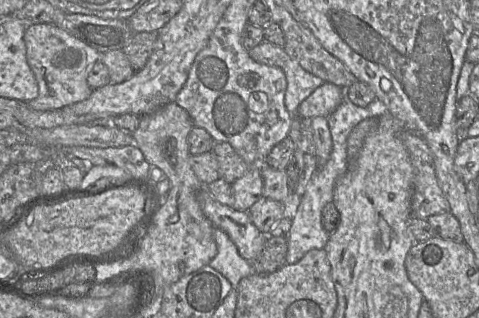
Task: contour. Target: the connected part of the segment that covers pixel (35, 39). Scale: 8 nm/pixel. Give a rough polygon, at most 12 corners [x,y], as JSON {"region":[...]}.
{"region":[[57,25],[24,32],[39,87],[37,111],[93,92],[87,76],[101,53]]}

